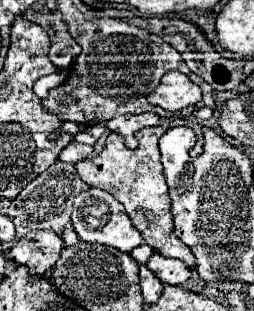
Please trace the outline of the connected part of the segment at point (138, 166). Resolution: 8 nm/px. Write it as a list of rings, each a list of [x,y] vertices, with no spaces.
[[[171,118],[165,120],[159,126],[151,126],[151,128],[143,128],[139,132],[135,132],[135,140],[139,142],[135,150],[129,150],[123,144],[123,136],[117,132],[111,132],[107,136],[105,148],[103,152],[99,152],[93,158],[87,158],[83,162],[79,162],[75,168],[81,176],[81,180],[91,186],[91,188],[101,188],[109,194],[113,194],[127,210],[133,226],[141,232],[141,236],[145,238],[145,244],[151,246],[155,252],[169,256],[169,258],[179,258],[183,260],[189,268],[195,268],[195,256],[193,252],[177,238],[175,228],[173,228],[173,216],[171,216],[171,200],[169,200],[169,192],[167,192],[167,182],[163,176],[163,168],[159,162],[159,138],[171,128],[171,126],[189,126],[193,128],[197,137],[197,143],[190,150],[189,154],[192,158],[196,158],[203,152],[203,128],[197,120],[193,118]]]

